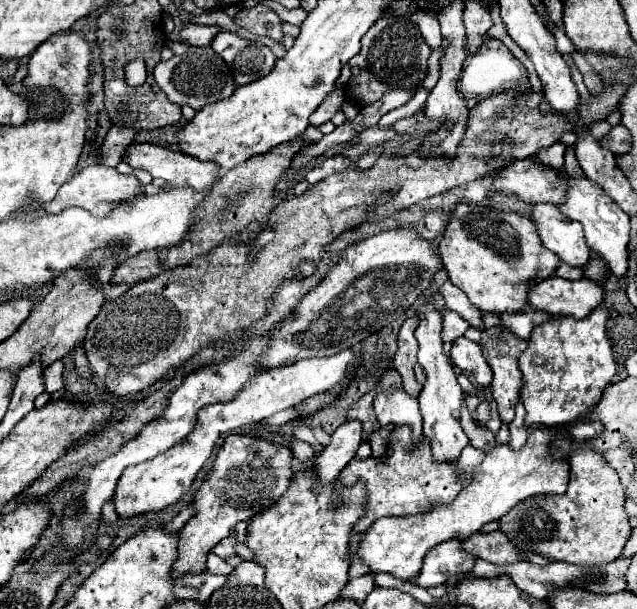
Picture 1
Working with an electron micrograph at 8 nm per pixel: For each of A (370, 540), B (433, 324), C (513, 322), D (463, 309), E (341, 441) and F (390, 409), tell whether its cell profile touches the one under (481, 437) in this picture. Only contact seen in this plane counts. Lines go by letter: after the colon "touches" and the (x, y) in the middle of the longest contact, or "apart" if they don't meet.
A: touches (480, 448)
B: touches (464, 432)
C: apart
D: apart
E: apart
F: apart

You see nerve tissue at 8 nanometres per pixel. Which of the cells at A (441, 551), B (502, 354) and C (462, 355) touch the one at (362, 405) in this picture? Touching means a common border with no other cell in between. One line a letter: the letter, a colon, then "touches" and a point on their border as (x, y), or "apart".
A: apart
B: apart
C: apart

